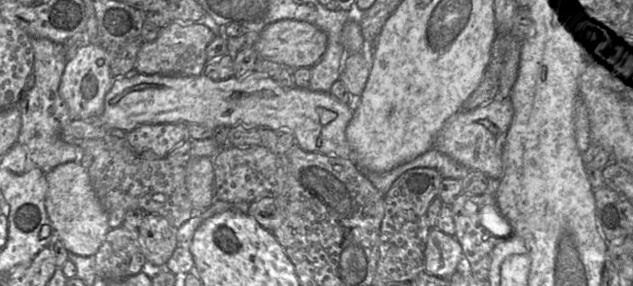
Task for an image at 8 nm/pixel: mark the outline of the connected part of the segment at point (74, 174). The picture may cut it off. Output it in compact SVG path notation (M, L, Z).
M76 161L58 165L45 174L48 190L45 207L53 230L58 232L68 252L79 256L95 256L110 230L107 213L92 186L88 170Z

